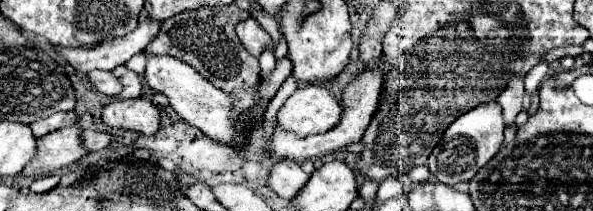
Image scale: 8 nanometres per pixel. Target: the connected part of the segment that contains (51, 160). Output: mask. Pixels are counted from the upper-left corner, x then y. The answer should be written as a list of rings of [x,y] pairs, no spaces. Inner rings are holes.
[[[75,123],[71,127],[57,129],[37,139],[37,155],[33,157],[33,163],[25,167],[23,175],[31,175],[31,177],[49,175],[87,155],[87,147],[81,139],[81,131],[83,131],[81,125]]]

